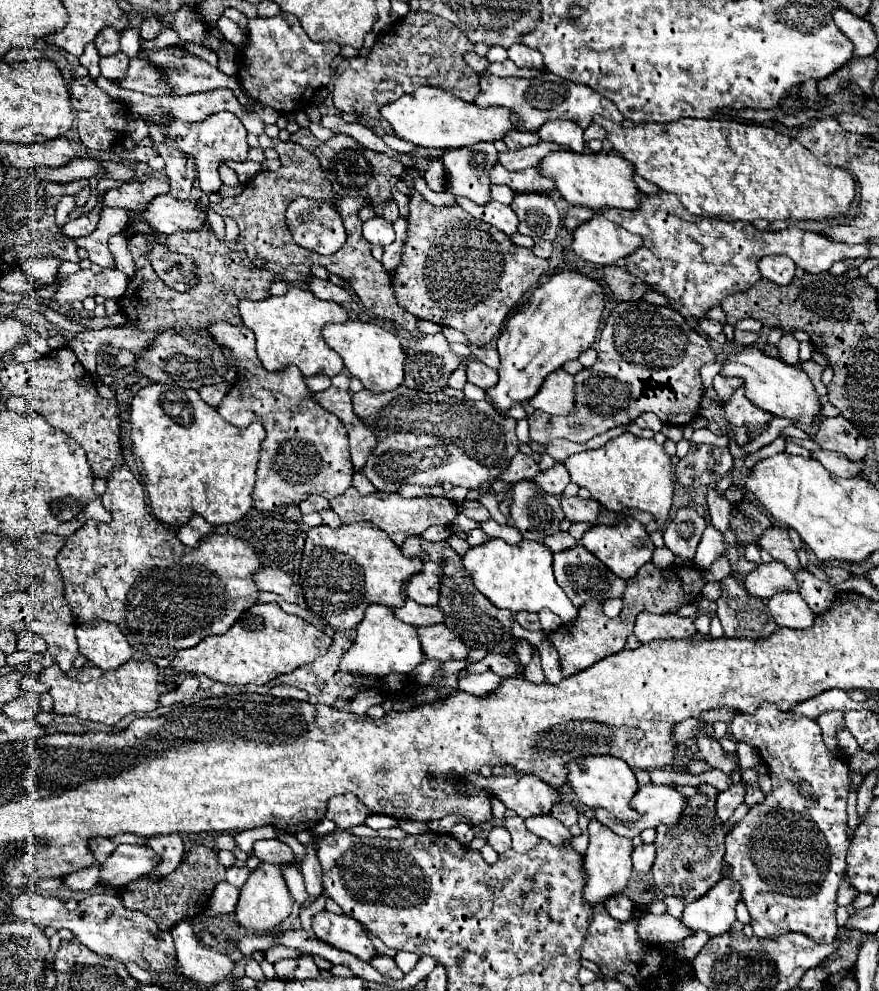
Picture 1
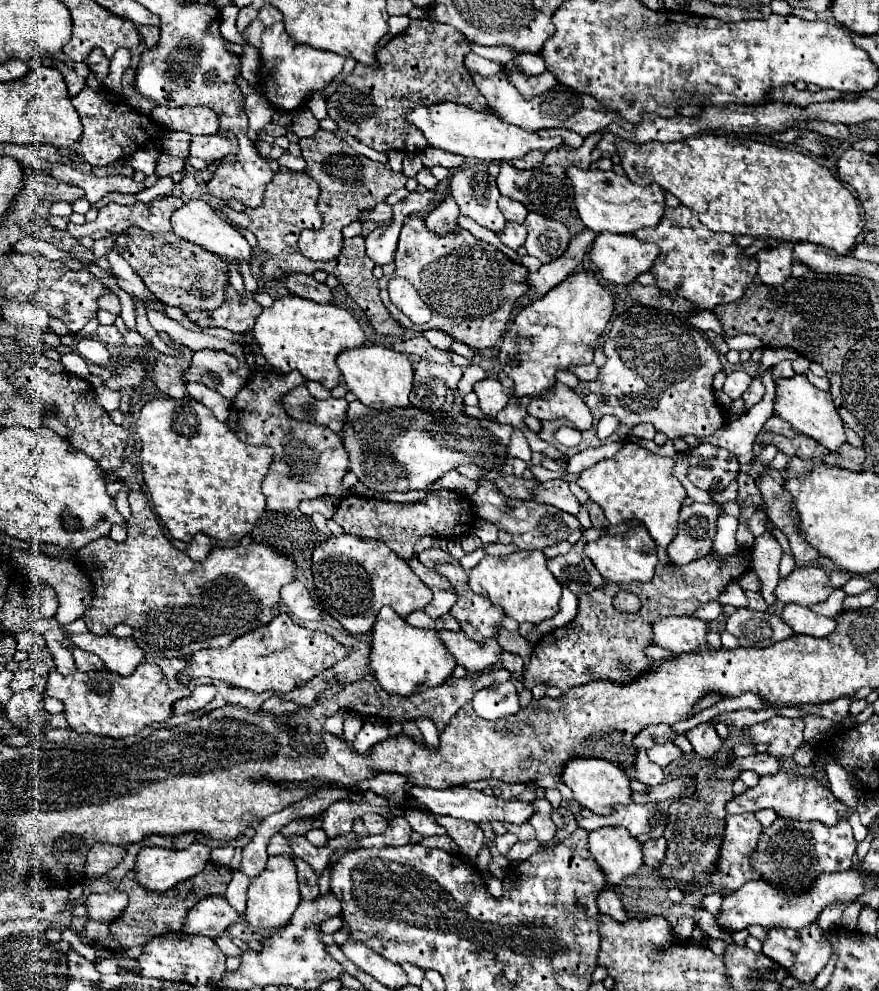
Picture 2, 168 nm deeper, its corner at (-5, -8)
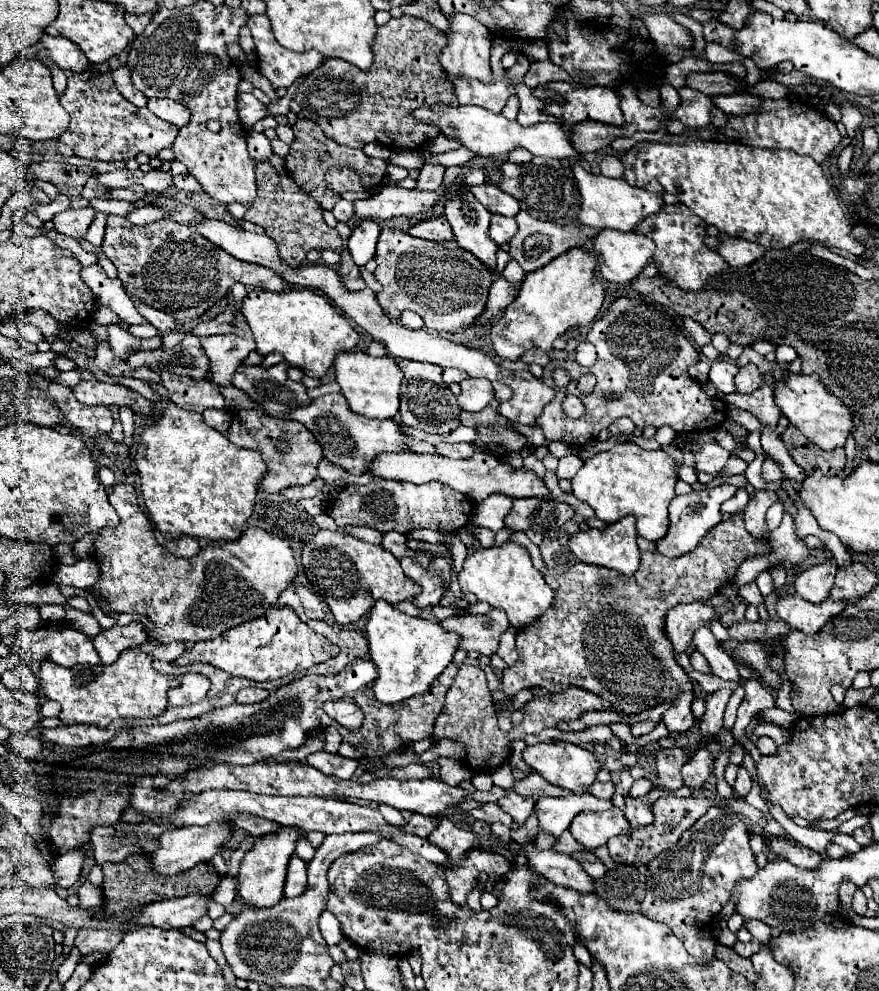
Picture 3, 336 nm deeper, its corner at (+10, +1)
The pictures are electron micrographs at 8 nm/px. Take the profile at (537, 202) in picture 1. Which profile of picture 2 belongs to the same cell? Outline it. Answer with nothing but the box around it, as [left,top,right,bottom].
[524,213,572,265]

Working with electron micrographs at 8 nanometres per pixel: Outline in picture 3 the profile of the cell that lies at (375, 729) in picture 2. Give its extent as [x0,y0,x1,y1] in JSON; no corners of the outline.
[307,750,357,778]

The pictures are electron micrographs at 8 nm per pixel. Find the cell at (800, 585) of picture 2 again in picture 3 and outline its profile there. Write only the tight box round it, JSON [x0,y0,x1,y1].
[793,562,837,602]

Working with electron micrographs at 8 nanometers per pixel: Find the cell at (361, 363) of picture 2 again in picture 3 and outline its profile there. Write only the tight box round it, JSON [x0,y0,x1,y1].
[333,350,403,418]

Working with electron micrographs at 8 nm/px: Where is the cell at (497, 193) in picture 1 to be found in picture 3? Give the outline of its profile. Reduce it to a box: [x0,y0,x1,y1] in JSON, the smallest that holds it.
[471,184,521,216]

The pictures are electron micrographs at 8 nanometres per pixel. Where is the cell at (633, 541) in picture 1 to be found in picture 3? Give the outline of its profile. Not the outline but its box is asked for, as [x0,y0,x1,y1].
[569,516,639,576]

